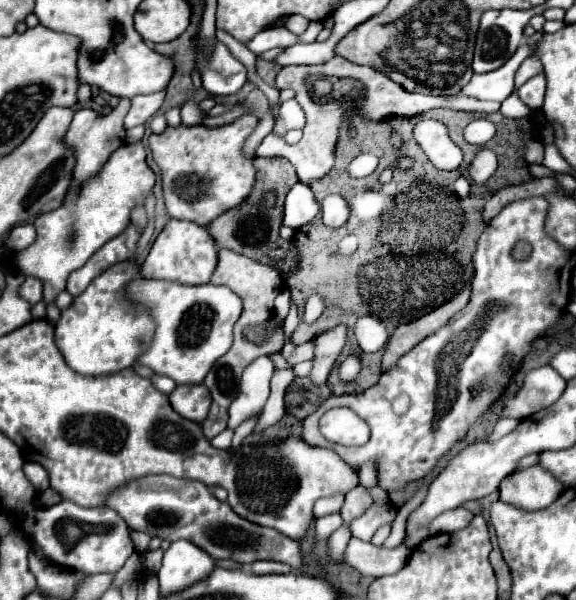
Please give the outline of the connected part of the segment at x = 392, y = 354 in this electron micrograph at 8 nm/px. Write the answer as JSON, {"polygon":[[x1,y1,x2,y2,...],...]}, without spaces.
{"polygon":[[465,288,459,296,455,296,455,300,449,300,447,304,443,304,443,308,437,308,431,314,427,314,419,320,413,320,405,326,399,326,387,342,387,348,383,354,383,372,395,368,397,360,403,354,407,354,421,340,425,340,427,336,431,336,433,332,443,328,459,310,463,310,465,304,469,302,469,294,471,294,471,288]]}

